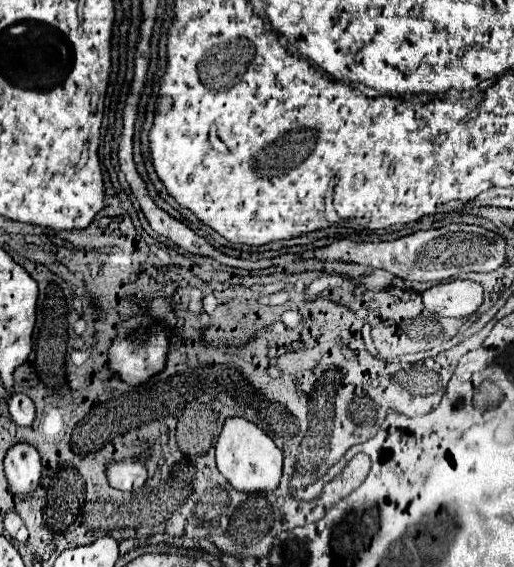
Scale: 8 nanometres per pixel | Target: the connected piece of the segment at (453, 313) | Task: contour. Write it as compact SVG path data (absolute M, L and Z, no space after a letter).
M454 279L432 285L422 295L424 307L442 317L466 317L478 311L484 301L482 285L470 279Z

